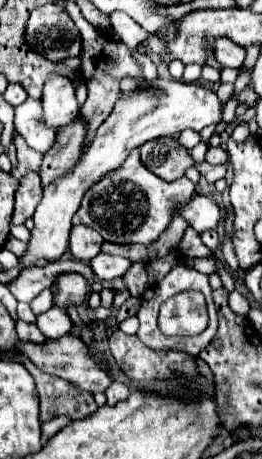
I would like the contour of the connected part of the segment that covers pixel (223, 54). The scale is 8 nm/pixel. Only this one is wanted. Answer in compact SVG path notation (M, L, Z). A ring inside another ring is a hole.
M218 38L218 42L214 42L214 52L224 68L240 68L246 58L246 50L228 38Z

